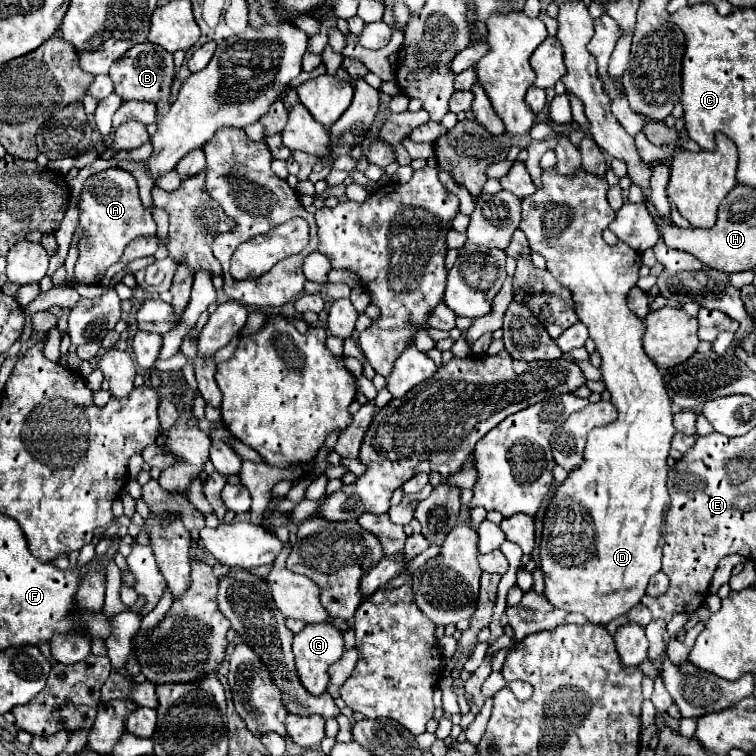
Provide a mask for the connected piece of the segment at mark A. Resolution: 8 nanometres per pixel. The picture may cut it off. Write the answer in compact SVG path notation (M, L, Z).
M106 168L98 174L92 174L84 182L78 210L78 228L82 230L82 238L78 242L78 262L74 274L80 280L90 280L98 272L104 272L116 264L132 240L156 234L156 222L152 214L140 204L136 178L122 168Z

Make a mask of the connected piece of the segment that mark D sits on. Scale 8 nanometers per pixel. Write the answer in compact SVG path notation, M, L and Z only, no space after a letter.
M556 168L542 170L542 186L532 196L522 198L520 230L526 234L530 248L546 258L548 272L564 288L572 292L574 310L588 326L590 338L602 356L602 382L610 392L612 404L618 408L618 418L606 426L594 428L588 434L584 460L574 468L564 482L556 482L554 494L544 514L544 528L540 540L540 568L544 572L544 594L566 612L582 612L594 624L608 624L626 614L646 594L648 580L660 572L664 546L664 516L670 506L666 488L666 458L670 440L676 434L672 426L672 412L662 374L656 364L648 360L642 345L645 324L628 306L626 294L638 282L638 268L642 256L628 244L606 244L602 230L614 220L614 210L606 200L610 184L606 178L584 172L562 176Z

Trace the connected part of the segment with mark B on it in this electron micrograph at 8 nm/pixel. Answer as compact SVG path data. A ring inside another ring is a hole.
M144 42L132 46L122 60L112 64L110 78L114 82L114 92L122 100L144 100L144 102L162 102L168 100L172 94L172 82L174 82L174 60L172 54L164 48Z

